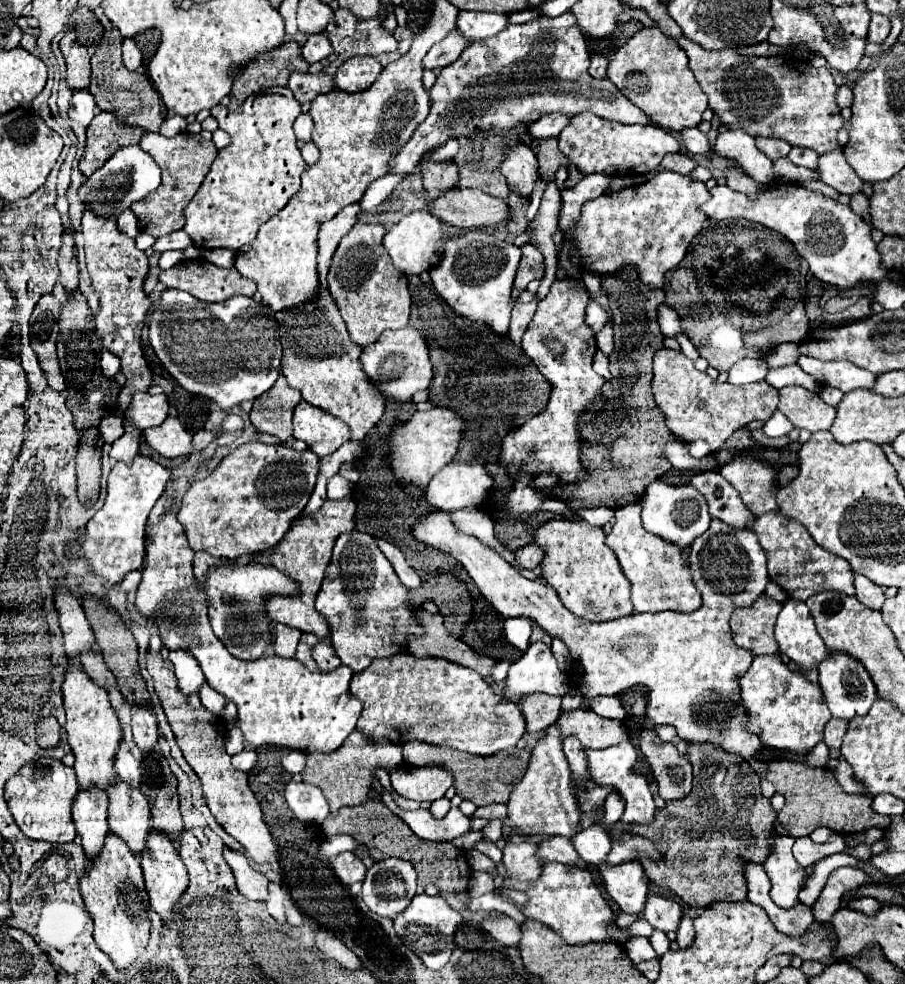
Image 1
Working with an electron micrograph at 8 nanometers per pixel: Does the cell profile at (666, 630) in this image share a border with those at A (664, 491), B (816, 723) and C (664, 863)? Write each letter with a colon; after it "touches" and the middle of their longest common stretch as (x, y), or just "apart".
A: touches (702, 533)
B: touches (741, 707)
C: touches (721, 747)

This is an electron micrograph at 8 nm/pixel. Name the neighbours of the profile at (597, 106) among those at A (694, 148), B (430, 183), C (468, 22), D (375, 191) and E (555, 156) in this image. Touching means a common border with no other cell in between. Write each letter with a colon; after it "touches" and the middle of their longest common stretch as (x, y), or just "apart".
A: apart
B: touches (423, 154)
C: touches (489, 36)
D: touches (396, 173)
E: apart

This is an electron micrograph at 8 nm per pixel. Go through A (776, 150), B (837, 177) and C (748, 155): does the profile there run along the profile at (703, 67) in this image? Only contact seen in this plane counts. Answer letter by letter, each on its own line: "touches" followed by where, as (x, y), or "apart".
A: touches (776, 138)
B: touches (830, 151)
C: touches (743, 130)

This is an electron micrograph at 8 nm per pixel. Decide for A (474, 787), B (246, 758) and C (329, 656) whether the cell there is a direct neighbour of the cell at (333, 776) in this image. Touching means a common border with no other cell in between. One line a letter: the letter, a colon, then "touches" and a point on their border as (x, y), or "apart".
A: touches (402, 754)
B: apart
C: apart

